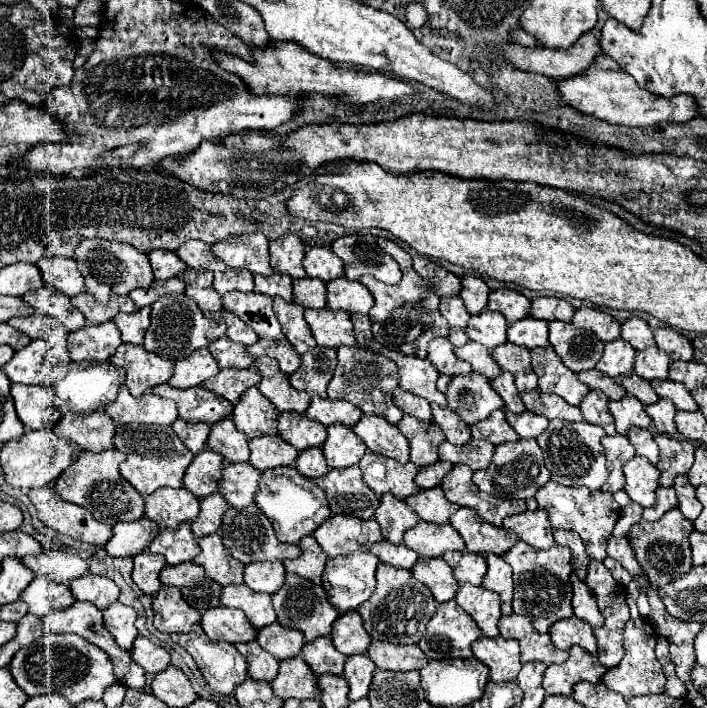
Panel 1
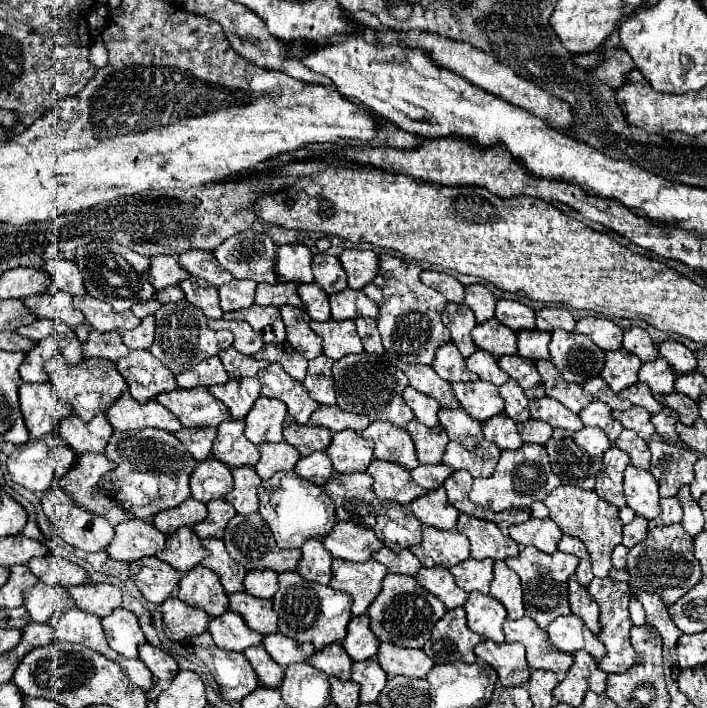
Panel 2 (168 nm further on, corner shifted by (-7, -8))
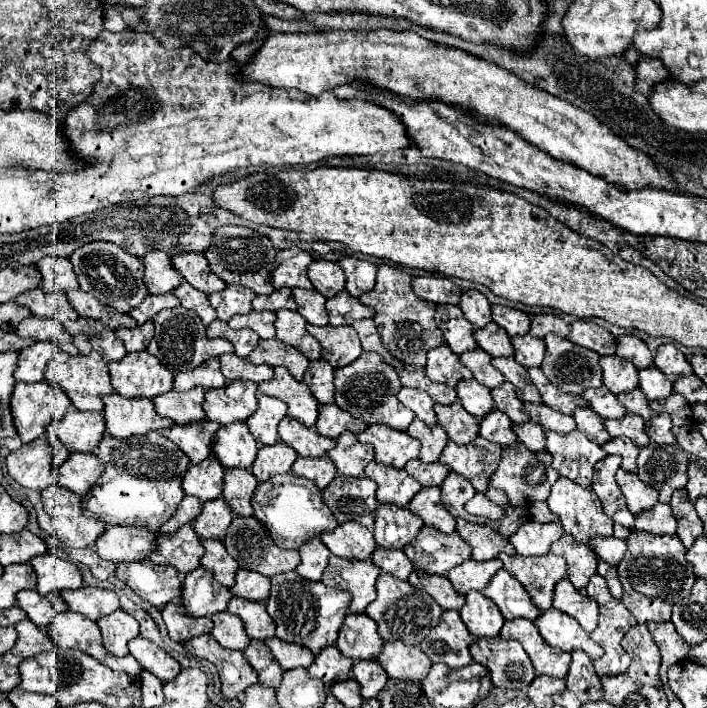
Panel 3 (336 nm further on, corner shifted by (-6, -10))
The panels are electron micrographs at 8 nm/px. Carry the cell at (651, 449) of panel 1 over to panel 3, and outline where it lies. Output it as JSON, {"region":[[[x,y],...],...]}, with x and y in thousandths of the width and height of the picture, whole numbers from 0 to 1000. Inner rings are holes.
{"region":[[[866,619],[863,624],[857,624],[851,630],[851,636],[857,636],[857,641],[874,641],[880,647],[877,661],[885,667],[897,667],[900,664],[900,647],[905,633],[897,630],[888,619]]]}

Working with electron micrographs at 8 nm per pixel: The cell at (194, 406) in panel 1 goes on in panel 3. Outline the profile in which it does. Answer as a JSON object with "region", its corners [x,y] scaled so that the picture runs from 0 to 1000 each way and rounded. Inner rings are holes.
{"region":[[[272,548],[266,554],[240,551],[240,554],[218,562],[218,579],[226,588],[238,588],[249,599],[257,602],[263,596],[280,596],[280,593],[291,590],[291,585],[286,579],[286,565],[289,565],[286,548]]]}

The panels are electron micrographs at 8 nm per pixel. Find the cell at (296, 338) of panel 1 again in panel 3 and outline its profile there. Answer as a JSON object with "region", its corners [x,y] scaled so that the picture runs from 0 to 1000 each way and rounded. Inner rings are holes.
{"region":[[[393,438],[388,460],[390,460],[390,477],[393,480],[416,489],[427,500],[433,500],[436,508],[450,508],[453,506],[453,489],[433,469],[433,452],[421,441]]]}

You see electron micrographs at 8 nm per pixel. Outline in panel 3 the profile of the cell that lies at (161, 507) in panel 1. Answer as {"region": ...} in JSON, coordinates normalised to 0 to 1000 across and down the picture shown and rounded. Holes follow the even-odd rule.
{"region":[[[260,701],[260,706],[255,709],[249,726],[226,746],[226,751],[246,751],[246,749],[252,749],[255,743],[272,737],[283,726],[283,720],[286,720],[286,715],[283,715],[283,706],[280,703]]]}

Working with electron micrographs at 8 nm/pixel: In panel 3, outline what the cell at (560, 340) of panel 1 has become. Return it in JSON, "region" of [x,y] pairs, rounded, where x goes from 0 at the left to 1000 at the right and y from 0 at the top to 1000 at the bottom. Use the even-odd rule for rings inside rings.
{"region":[[[775,472],[769,483],[772,503],[764,520],[786,548],[803,556],[823,556],[829,548],[846,548],[851,542],[849,503],[843,497],[786,472]]]}

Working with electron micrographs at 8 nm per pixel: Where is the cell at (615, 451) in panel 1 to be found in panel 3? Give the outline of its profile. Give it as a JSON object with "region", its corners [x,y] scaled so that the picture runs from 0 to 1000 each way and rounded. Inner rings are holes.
{"region":[[[857,644],[840,658],[840,678],[837,692],[846,698],[851,709],[851,720],[866,732],[871,740],[880,740],[885,746],[897,746],[897,726],[891,726],[885,706],[880,703],[880,695],[871,684],[871,664],[877,661],[874,644]]]}

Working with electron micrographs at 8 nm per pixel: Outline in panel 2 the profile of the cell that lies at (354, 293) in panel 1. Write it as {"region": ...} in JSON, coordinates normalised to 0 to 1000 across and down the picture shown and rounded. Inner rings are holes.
{"region":[[[488,407],[482,412],[474,412],[468,421],[468,446],[474,452],[502,452],[508,446],[533,449],[533,429],[522,424],[511,410]]]}

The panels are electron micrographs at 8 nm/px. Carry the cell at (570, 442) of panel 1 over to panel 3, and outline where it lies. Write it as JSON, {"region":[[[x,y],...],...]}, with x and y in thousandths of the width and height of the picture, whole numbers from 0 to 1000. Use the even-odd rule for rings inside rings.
{"region":[[[809,607],[806,613],[775,610],[772,616],[772,636],[784,644],[784,664],[789,664],[792,672],[801,672],[815,684],[832,689],[837,684],[840,655],[857,647],[857,638],[843,624],[835,624],[832,616],[820,607]]]}

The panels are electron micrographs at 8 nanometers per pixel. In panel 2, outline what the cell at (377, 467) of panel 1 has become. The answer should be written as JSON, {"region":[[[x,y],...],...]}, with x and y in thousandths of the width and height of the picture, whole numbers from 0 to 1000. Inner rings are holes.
{"region":[[[528,650],[519,661],[519,669],[528,672],[530,684],[528,692],[533,703],[542,709],[562,709],[567,715],[576,715],[581,706],[598,701],[604,692],[590,686],[579,669],[576,661],[567,655],[545,653],[545,650]]]}

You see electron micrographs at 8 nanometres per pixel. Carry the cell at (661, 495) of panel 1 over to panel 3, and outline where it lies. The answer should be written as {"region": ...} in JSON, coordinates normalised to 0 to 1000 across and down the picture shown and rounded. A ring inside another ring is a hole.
{"region":[[[928,712],[925,718],[908,723],[900,729],[900,740],[897,740],[900,749],[908,749],[908,751],[917,751],[917,754],[931,754],[931,757],[939,757],[939,754],[956,754],[956,732],[948,720],[945,712]]]}

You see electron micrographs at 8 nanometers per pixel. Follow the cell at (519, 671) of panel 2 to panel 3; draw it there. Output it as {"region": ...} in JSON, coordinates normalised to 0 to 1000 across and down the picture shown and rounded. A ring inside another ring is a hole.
{"region":[[[682,901],[665,912],[665,924],[670,935],[690,944],[696,966],[704,972],[741,975],[758,958],[744,918],[730,904]]]}

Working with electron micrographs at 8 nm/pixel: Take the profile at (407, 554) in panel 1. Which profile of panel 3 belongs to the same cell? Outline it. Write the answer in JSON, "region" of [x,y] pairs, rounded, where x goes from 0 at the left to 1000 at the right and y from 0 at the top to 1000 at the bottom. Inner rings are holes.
{"region":[[[532,774],[529,782],[523,785],[523,791],[540,802],[543,808],[552,808],[554,814],[566,816],[566,819],[577,819],[580,808],[586,805],[583,794],[577,791],[577,785],[571,782],[571,777],[546,777],[546,774]]]}

